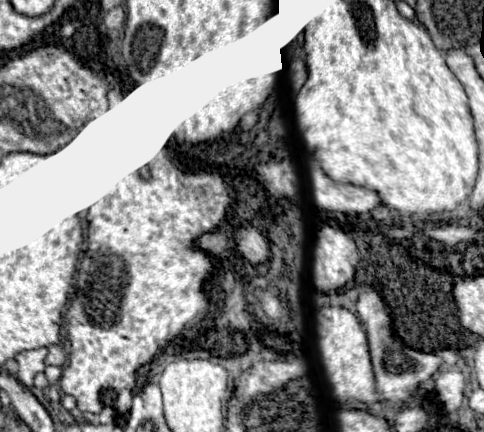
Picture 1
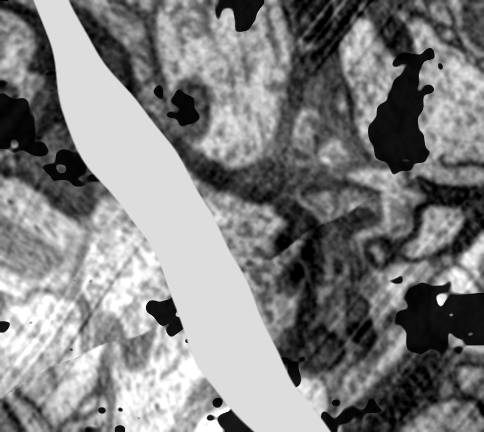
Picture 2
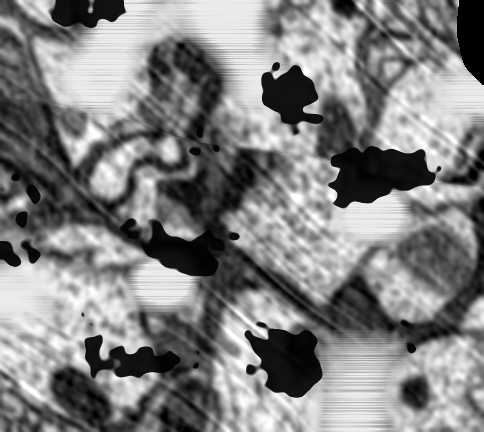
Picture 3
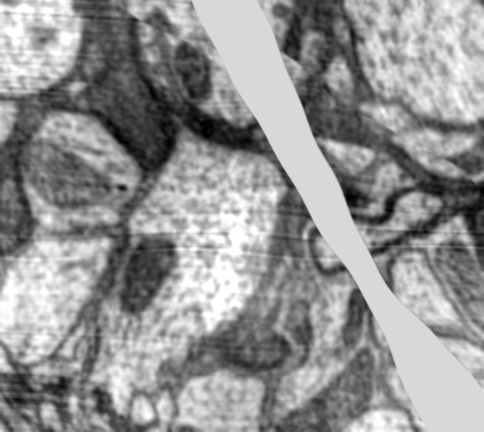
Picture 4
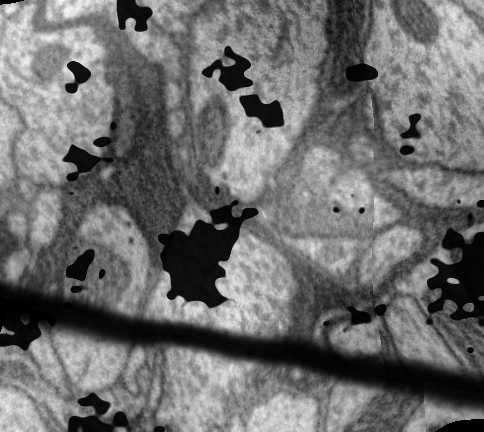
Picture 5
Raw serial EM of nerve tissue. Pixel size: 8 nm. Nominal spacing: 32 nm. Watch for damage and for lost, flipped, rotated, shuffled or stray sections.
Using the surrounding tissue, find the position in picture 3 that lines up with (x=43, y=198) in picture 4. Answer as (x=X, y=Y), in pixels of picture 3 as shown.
(x=457, y=238)

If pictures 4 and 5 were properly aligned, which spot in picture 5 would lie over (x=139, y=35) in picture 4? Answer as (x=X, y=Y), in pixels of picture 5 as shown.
(x=165, y=100)

